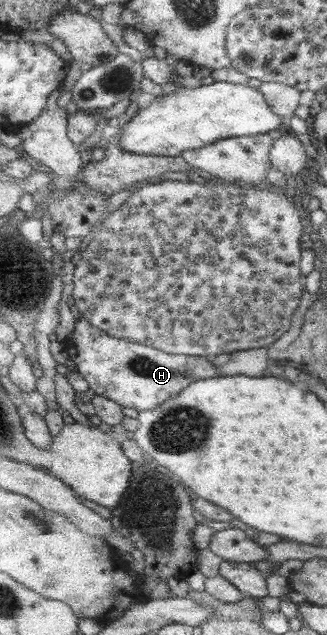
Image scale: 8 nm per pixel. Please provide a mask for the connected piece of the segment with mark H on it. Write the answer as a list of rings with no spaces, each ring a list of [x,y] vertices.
[[[84,317],[75,326],[74,332],[63,344],[64,351],[76,364],[78,372],[95,394],[108,397],[137,412],[155,409],[183,392],[191,383],[219,375],[210,357],[165,353],[165,350],[140,342],[111,337]]]

